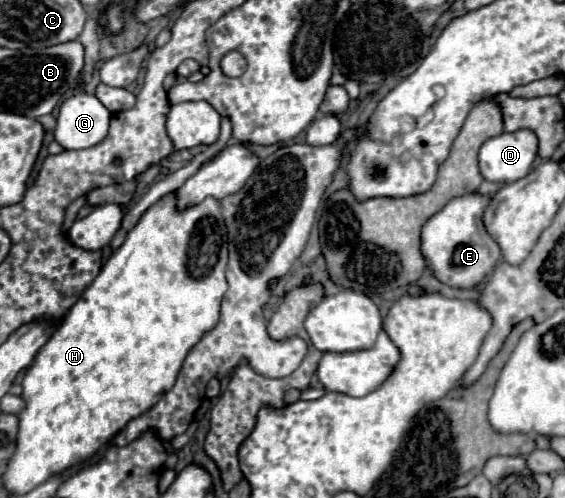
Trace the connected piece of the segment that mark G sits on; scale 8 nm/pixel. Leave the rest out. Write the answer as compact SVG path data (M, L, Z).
M80 92L60 106L54 138L66 150L96 146L108 134L106 118L110 124L112 112L96 96Z

